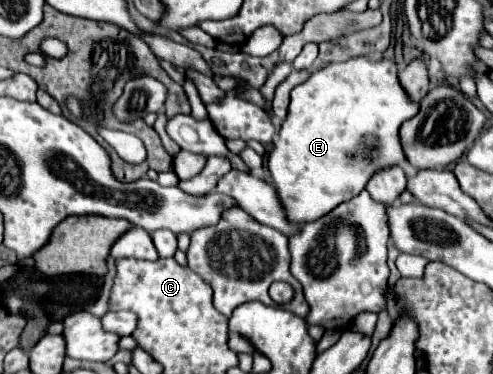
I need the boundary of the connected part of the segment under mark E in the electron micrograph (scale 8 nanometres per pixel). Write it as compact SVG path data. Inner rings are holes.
M350 58L340 64L332 62L314 72L306 82L298 84L292 90L288 116L276 134L268 156L268 170L286 218L294 224L314 222L334 210L340 202L362 192L376 170L402 164L404 152L398 140L398 130L402 122L412 118L416 112L418 104L414 104L400 86L396 64L392 60L370 62L366 58Z

